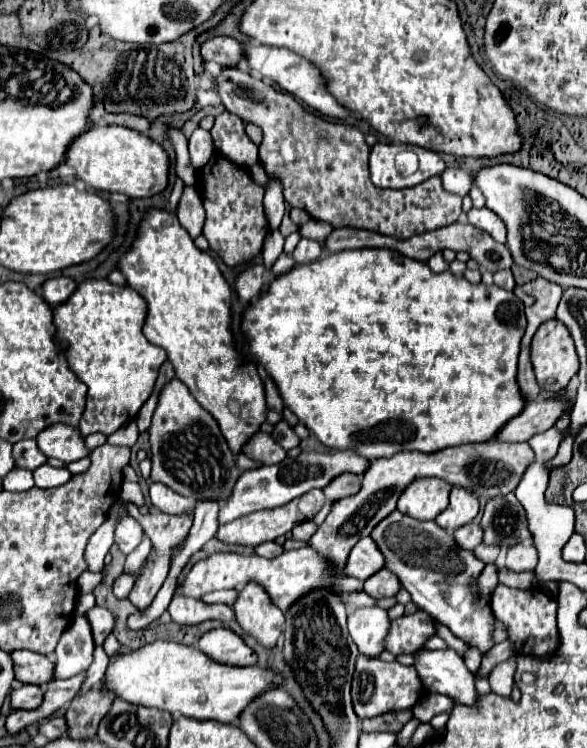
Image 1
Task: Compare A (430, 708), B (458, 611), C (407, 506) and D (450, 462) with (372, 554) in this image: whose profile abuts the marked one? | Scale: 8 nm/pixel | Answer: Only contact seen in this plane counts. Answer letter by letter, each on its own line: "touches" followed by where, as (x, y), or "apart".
A: apart
B: touches (379, 549)
C: apart
D: touches (351, 548)

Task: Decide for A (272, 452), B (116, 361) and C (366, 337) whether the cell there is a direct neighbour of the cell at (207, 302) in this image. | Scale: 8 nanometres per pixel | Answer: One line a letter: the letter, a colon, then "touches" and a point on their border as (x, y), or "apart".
A: touches (247, 440)
B: touches (144, 319)
C: touches (247, 362)

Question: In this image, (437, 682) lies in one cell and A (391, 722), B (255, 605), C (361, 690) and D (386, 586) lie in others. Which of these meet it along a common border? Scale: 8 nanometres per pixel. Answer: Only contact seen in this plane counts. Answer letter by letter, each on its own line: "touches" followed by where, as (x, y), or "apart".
A: apart
B: apart
C: touches (419, 678)
D: apart

